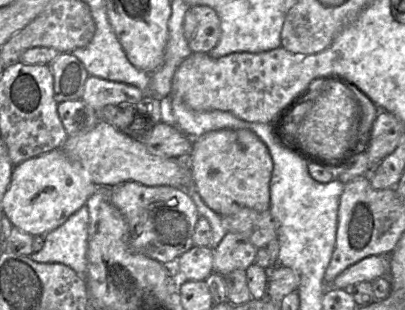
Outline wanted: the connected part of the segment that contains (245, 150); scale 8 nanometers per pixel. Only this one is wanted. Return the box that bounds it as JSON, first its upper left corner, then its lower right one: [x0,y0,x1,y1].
[189,129,273,216]

